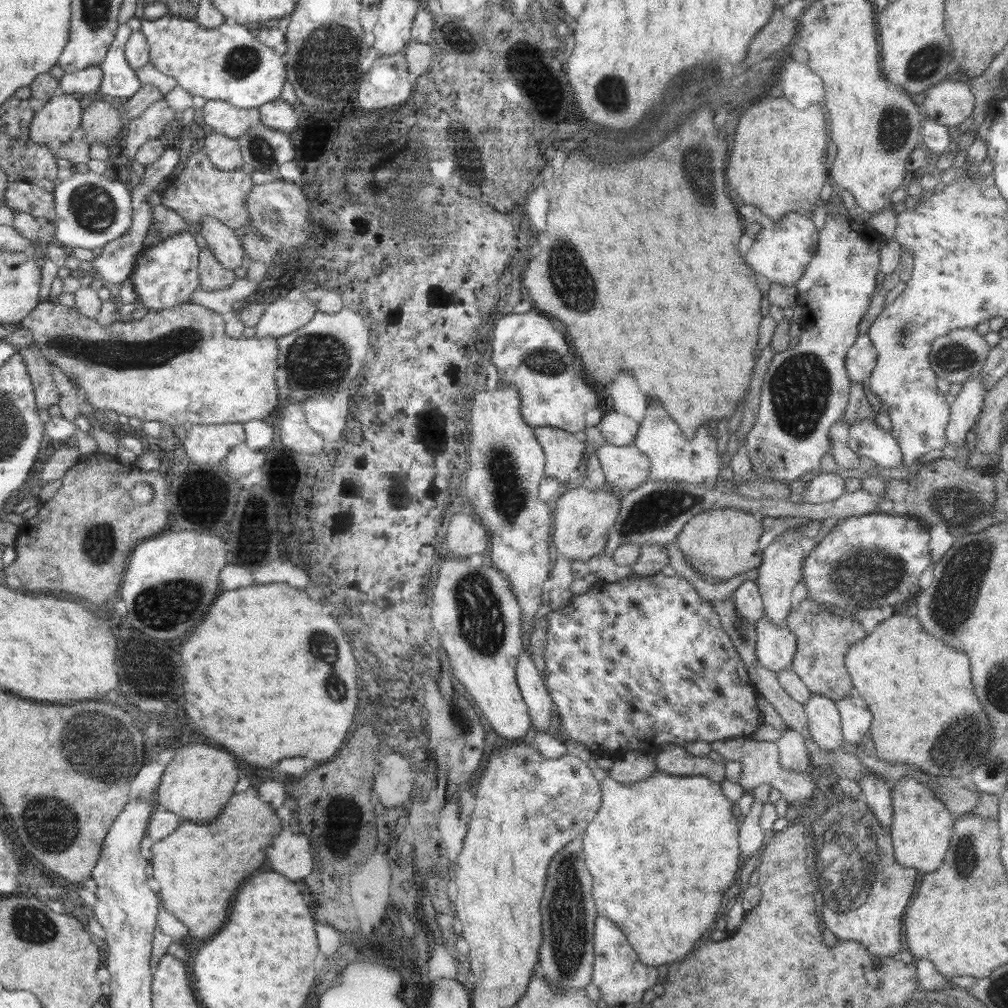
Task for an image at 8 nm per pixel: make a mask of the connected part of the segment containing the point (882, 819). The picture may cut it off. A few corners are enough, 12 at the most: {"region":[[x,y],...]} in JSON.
{"region":[[874,775],[859,782],[861,798],[888,832],[892,829],[889,786]]}

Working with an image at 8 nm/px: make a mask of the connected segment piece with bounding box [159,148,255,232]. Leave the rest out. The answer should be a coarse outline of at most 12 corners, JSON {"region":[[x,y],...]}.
{"region":[[201,149],[159,193],[197,231],[202,216],[241,232],[255,184]]}

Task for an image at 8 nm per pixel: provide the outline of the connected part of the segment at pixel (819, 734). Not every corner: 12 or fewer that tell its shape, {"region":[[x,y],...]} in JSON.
{"region":[[812,693],[803,708],[820,752],[843,750],[835,702]]}

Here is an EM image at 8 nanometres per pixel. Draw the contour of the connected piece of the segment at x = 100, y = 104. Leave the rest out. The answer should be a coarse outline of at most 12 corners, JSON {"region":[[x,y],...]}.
{"region":[[94,96],[81,128],[89,142],[117,138],[121,106]]}

